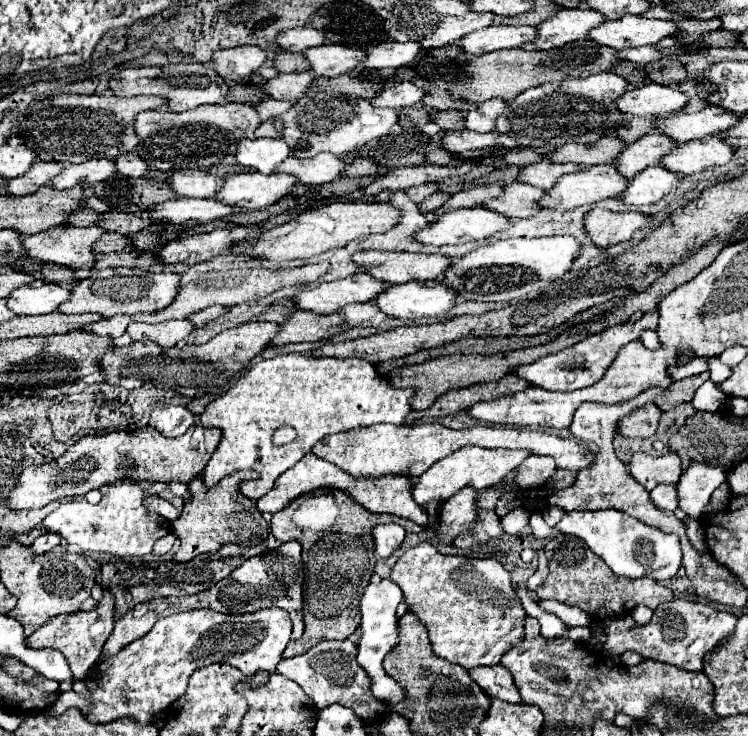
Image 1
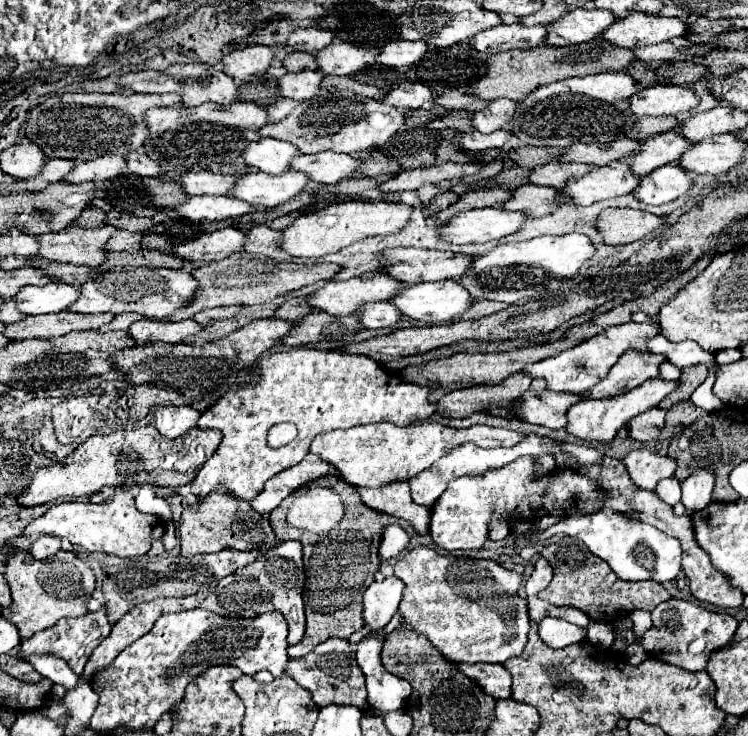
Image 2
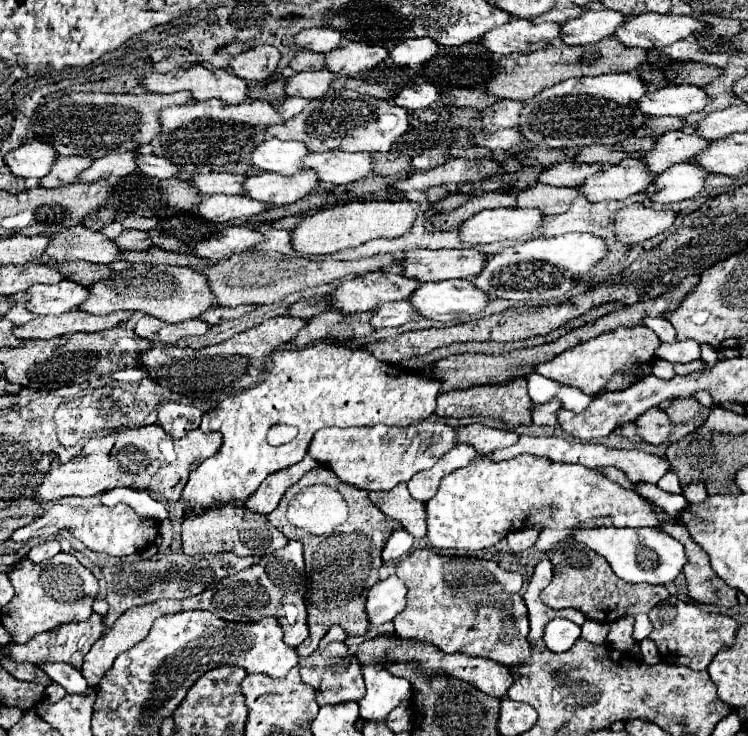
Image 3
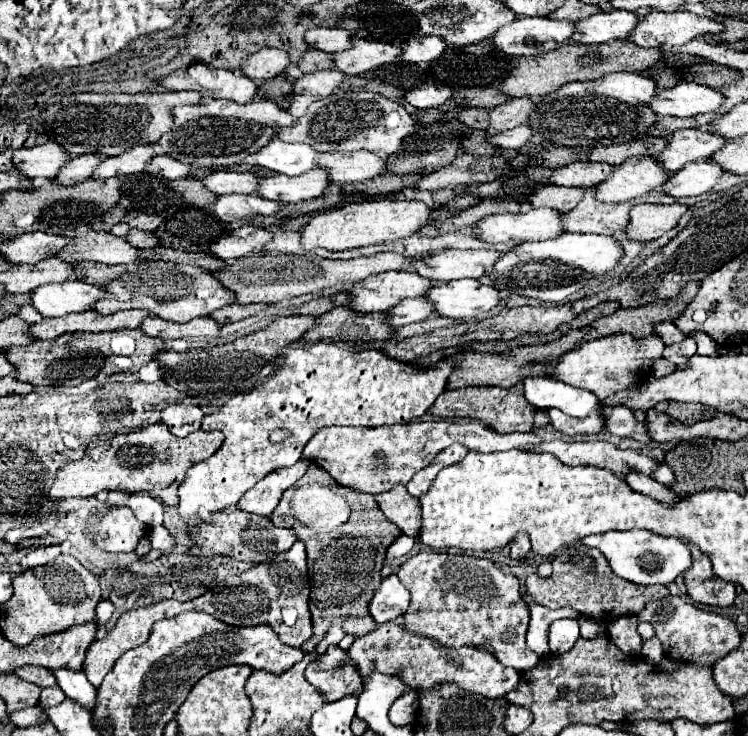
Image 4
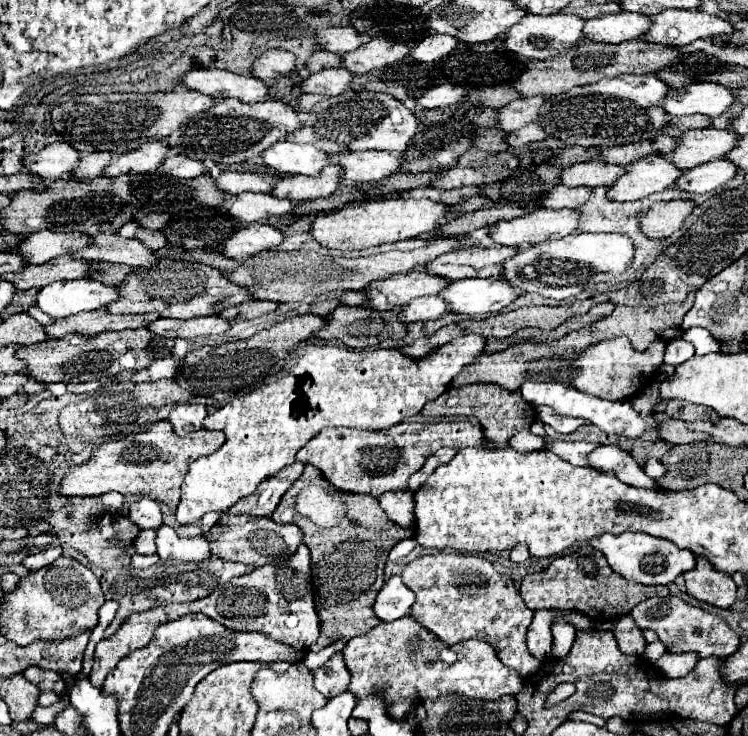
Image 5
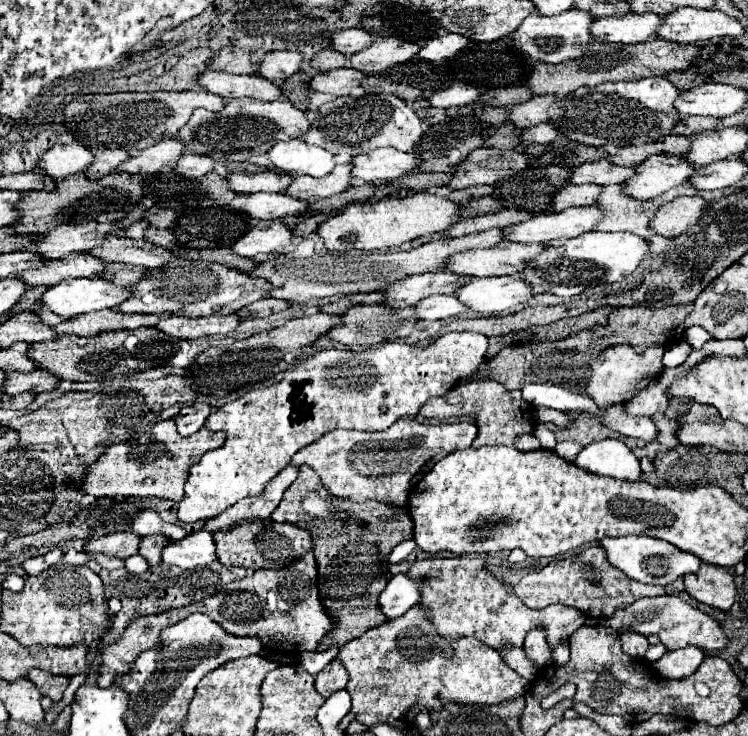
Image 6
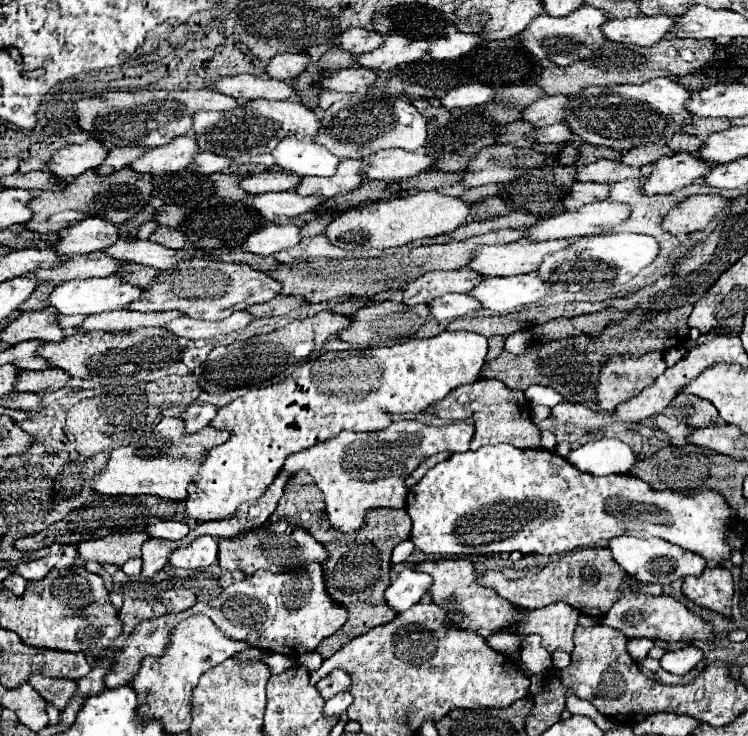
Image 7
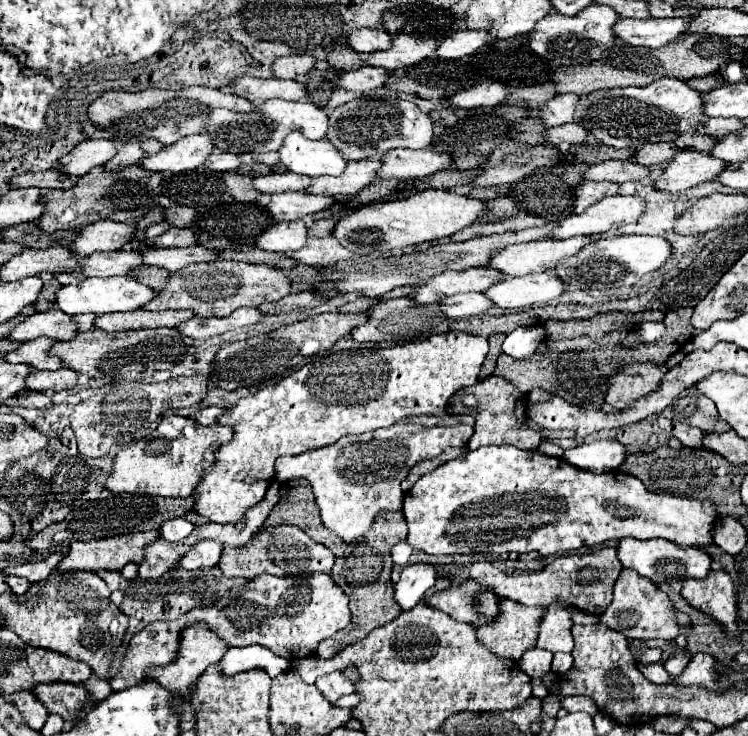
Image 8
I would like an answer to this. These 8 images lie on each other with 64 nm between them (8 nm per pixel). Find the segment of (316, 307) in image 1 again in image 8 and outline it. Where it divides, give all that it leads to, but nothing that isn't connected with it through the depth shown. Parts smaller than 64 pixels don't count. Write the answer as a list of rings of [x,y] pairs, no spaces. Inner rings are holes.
[[[472,268],[464,272],[444,272],[440,276],[434,276],[426,282],[418,284],[418,292],[412,294],[412,298],[418,304],[432,304],[440,302],[446,296],[464,294],[464,292],[484,292],[492,284],[504,280],[506,276],[502,272],[496,272],[494,268]]]

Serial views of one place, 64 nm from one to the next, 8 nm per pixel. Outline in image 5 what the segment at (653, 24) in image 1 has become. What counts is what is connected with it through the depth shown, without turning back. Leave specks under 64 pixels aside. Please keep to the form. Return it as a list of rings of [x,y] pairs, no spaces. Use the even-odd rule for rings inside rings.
[[[668,10],[652,16],[652,26],[644,40],[670,46],[686,46],[698,38],[732,34],[730,20],[712,16],[702,10]]]

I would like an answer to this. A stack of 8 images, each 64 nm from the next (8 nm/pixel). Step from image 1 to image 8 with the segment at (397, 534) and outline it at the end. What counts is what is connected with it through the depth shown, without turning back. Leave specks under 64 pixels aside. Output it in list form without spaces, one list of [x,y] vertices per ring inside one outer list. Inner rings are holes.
[[[400,542],[400,544],[396,544],[394,548],[392,548],[392,560],[394,560],[394,564],[400,564],[400,566],[406,566],[408,564],[408,560],[410,560],[410,554],[412,554],[412,546],[410,544],[406,544],[406,542]]]

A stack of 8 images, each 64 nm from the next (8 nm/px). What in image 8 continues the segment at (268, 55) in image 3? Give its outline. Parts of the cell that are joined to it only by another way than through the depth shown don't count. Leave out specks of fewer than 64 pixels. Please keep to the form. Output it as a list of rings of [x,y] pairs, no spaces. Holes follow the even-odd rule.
[[[284,56],[274,62],[274,76],[282,80],[296,80],[306,82],[308,72],[314,68],[314,56]]]

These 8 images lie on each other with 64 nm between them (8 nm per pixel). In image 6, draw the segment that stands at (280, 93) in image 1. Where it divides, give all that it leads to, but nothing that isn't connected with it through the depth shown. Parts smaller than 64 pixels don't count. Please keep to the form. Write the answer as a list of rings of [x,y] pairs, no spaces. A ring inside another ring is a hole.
[[[340,68],[340,70],[330,70],[324,74],[316,74],[310,82],[312,90],[318,92],[328,92],[336,96],[346,96],[354,88],[358,88],[366,80],[366,74],[354,68]]]

